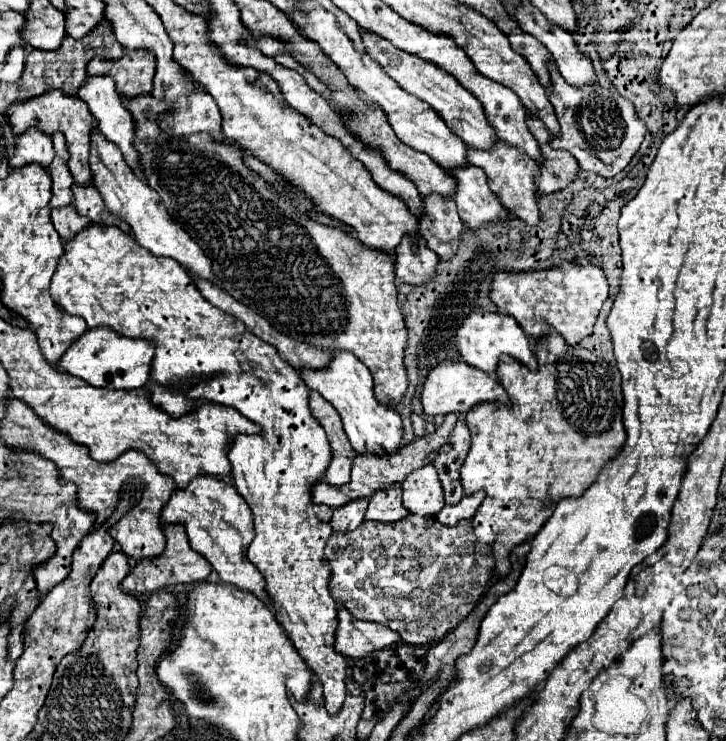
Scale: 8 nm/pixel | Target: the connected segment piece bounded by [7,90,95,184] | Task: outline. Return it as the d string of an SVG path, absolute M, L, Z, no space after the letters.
M51 90L51 92L45 92L37 98L29 98L29 102L19 102L19 104L9 106L7 118L9 118L9 124L15 134L23 134L31 126L45 132L45 134L53 134L57 130L63 132L67 138L69 154L71 154L69 170L71 170L75 182L77 184L91 184L93 182L87 160L89 160L89 136L91 136L91 130L95 128L95 122L93 122L89 108L85 106L85 102L81 98L65 94L61 90Z

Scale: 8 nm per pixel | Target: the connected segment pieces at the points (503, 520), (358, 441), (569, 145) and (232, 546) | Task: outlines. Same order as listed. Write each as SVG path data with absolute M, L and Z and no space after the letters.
M551 330L549 334L541 336L535 340L535 348L533 348L535 356L537 356L537 370L531 372L531 370L525 370L525 366L521 366L521 362L513 362L513 358L501 358L501 366L497 366L497 376L501 380L501 384L505 384L505 390L509 394L509 400L511 400L511 406L507 404L501 404L501 402L481 402L477 406L473 406L469 412L467 412L467 426L471 430L471 448L469 448L469 454L465 458L465 464L461 468L461 482L463 482L463 490L465 494L473 494L477 490L485 490L487 492L487 498L483 500L483 504L479 506L477 514L473 516L473 528L475 528L475 534L479 538L479 542L489 542L493 544L493 556L495 556L495 564L497 564L497 574L499 576L505 576L509 574L509 554L511 554L511 548L533 538L541 526L551 518L555 506L559 500L563 500L565 496L581 496L589 484L593 484L593 480L597 478L601 466L605 466L609 462L609 458L613 458L621 446L625 444L625 428L623 428L623 422L621 422L621 414L623 414L623 392L621 392L621 374L617 370L617 362L613 358L613 362L605 362L603 358L597 358L591 350L585 350L581 346L569 346L555 330Z
M333 352L331 362L325 368L313 370L313 368L301 368L301 380L305 382L307 388L317 390L341 416L343 430L357 454L393 454L401 446L403 438L403 426L401 426L401 416L389 408L381 406L381 402L375 400L373 396L373 378L369 370L359 362L353 354L349 352Z
M553 62L547 68L553 84L553 90L547 96L555 108L555 116L561 126L559 136L551 134L553 148L569 150L581 170L601 174L603 178L619 174L631 162L645 136L645 124L639 122L631 100L623 98L613 88L603 90L597 84L585 88L569 86L561 78L561 74L557 74L557 66L553 66Z
M197 476L191 480L187 490L173 492L171 500L161 512L161 520L167 524L185 524L191 548L209 560L225 584L237 586L241 590L253 590L257 598L269 604L269 594L265 594L265 580L245 556L245 550L253 540L253 512L249 506L245 506L243 498L237 494L237 490L233 490L233 486L215 476Z

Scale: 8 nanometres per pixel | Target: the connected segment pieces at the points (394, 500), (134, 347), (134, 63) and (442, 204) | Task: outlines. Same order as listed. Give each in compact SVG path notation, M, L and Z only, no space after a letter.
M393 484L371 496L365 520L397 522L397 520L405 518L407 514L409 512L401 504L401 484Z
M109 326L89 328L83 336L79 336L69 350L59 358L55 370L65 372L69 376L77 376L95 388L111 388L111 390L137 390L143 388L151 378L155 344L151 340L127 338L113 332Z
M125 50L119 60L93 58L87 68L89 76L111 76L117 82L117 92L129 98L147 94L153 88L155 62L147 50Z
M423 198L425 218L419 218L419 234L443 260L449 260L459 246L463 222L453 198Z

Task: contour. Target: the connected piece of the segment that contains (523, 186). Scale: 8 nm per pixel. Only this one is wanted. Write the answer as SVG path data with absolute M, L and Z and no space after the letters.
M497 140L497 146L493 150L473 150L467 148L467 162L473 166L479 166L485 170L485 176L489 178L489 186L493 186L493 192L501 198L501 204L527 224L535 226L539 222L539 208L535 202L535 178L539 176L539 164L533 162L527 154L521 154L515 150L515 146L509 146L507 142Z

